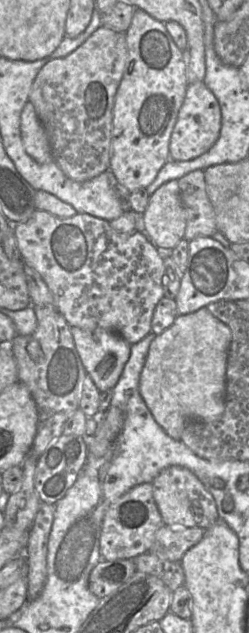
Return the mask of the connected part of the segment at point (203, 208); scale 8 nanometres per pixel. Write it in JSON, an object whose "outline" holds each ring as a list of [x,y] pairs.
{"outline":[[[195,170],[178,179],[180,196],[186,211],[184,239],[213,237],[216,217],[206,191],[204,170]]]}

